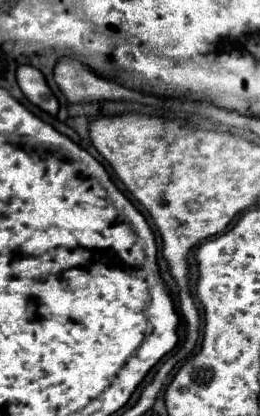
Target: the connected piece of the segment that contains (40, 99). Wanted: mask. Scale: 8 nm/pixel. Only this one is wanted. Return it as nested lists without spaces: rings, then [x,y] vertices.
[[[20,65],[16,71],[16,79],[18,85],[22,89],[22,93],[40,109],[44,109],[50,115],[58,113],[58,99],[54,97],[52,89],[48,87],[42,71],[38,71],[32,65]]]

